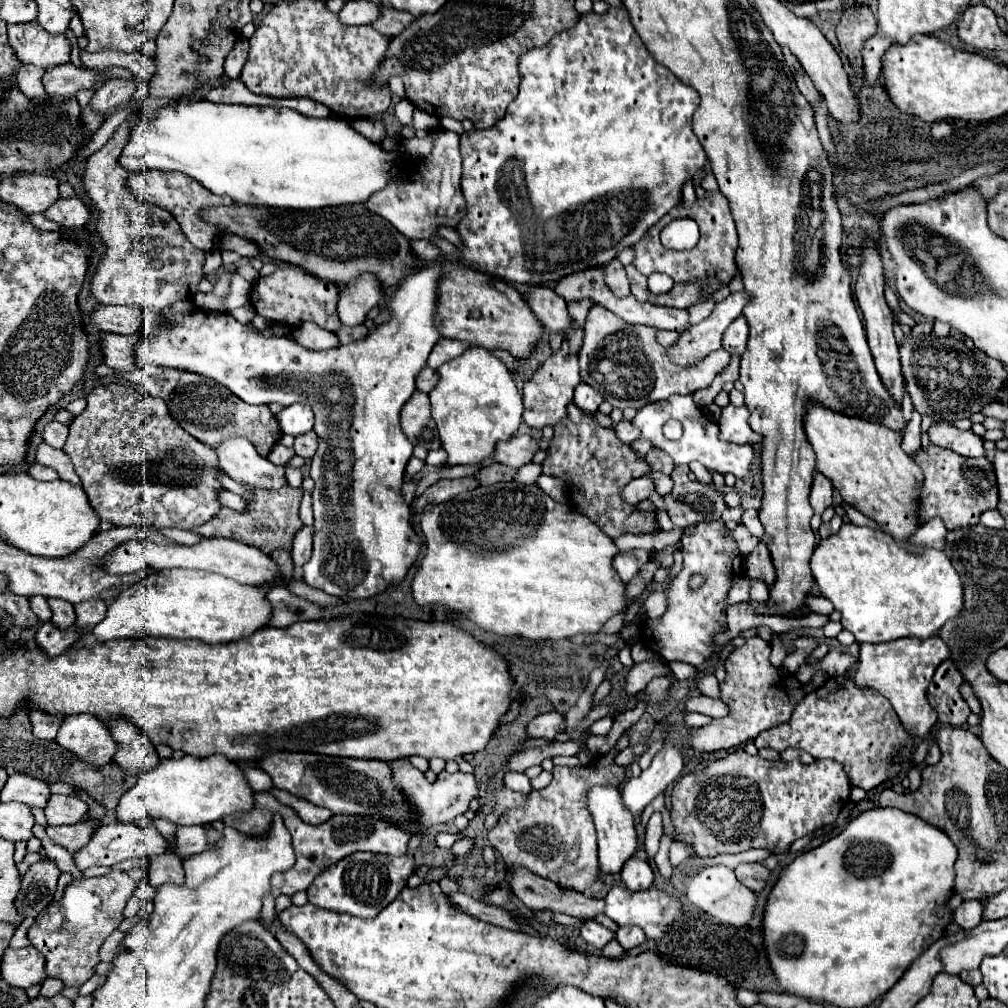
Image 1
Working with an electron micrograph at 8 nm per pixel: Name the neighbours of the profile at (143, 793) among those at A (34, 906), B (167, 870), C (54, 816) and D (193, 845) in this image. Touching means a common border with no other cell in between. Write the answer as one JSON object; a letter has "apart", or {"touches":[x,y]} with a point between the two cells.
{"A":"apart","B":"apart","C":"apart","D":{"touches":[190,826]}}

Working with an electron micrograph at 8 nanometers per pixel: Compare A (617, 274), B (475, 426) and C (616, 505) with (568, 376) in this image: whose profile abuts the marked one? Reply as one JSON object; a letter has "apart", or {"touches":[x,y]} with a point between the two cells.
{"A":"apart","B":{"touches":[522,403]},"C":{"touches":[566,413]}}

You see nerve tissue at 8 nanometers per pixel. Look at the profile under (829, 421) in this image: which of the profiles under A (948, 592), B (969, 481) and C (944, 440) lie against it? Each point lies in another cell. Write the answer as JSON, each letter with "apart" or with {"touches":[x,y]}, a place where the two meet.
{"A":{"touches":[899,545]},"B":{"touches":[919,488]},"C":"apart"}

